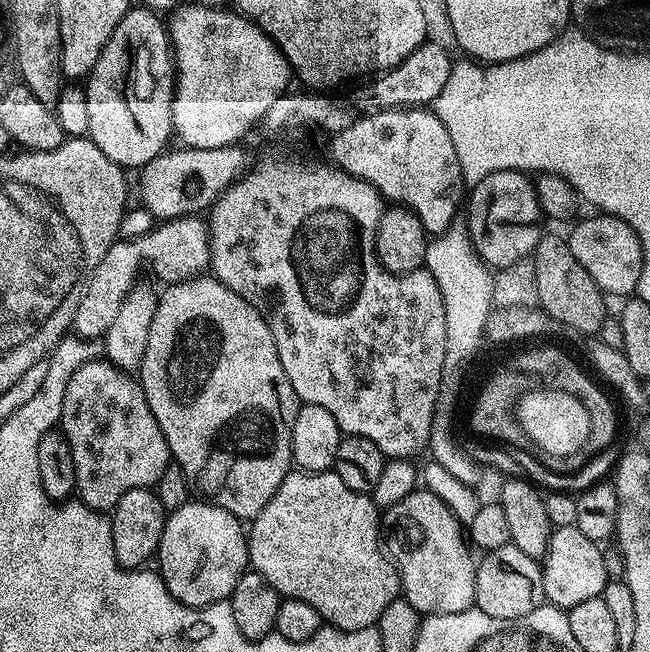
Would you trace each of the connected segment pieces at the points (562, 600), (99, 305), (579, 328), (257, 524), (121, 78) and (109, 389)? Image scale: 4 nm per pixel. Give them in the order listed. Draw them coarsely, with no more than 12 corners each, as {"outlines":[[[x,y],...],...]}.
{"outlines":[[[553,531],[542,558],[544,599],[565,610],[603,597],[601,545]],[[196,214],[117,239],[70,320],[105,335],[144,260],[165,285],[210,264]],[[567,239],[531,258],[539,307],[565,329],[599,333],[606,296]],[[288,472],[250,521],[251,571],[344,632],[401,595],[381,509]],[[134,6],[86,80],[88,136],[125,170],[173,139],[174,57]],[[107,358],[66,382],[58,428],[98,512],[152,488],[168,443]]]}

